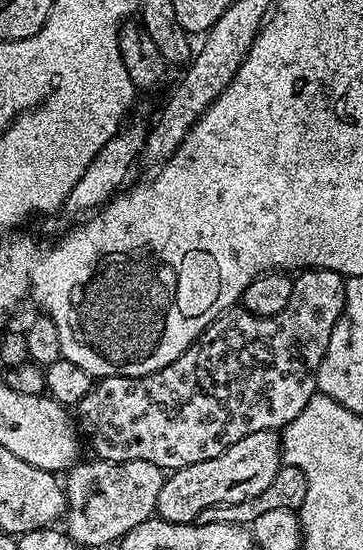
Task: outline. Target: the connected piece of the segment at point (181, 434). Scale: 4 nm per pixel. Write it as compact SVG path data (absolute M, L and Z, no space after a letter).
M306 269L298 272L293 277L293 290L291 291L291 303L279 311L274 317L256 317L248 313L246 309L234 307L220 313L202 331L197 338L167 367L163 367L154 373L148 373L142 377L103 377L94 384L92 389L83 395L81 402L75 406L75 424L80 436L94 449L96 456L103 461L142 461L143 463L155 463L155 467L166 471L191 467L191 463L203 463L203 459L215 459L231 447L231 443L239 443L239 439L247 439L247 435L255 435L255 431L272 429L284 430L307 407L307 403L318 392L317 372L321 366L321 354L325 352L327 343L331 339L331 331L339 319L339 315L345 309L345 278L341 274L330 269Z

